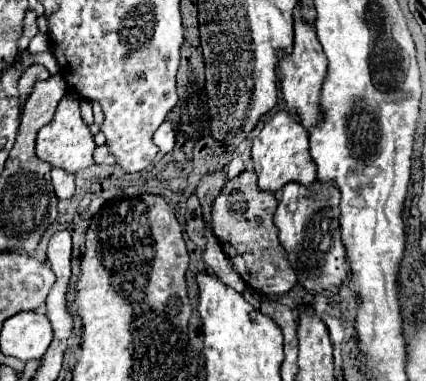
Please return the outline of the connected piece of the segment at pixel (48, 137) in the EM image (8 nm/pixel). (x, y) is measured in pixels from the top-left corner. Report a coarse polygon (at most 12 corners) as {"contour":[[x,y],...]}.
{"contour":[[63,97],[37,135],[37,157],[67,173],[93,165],[79,97]]}

